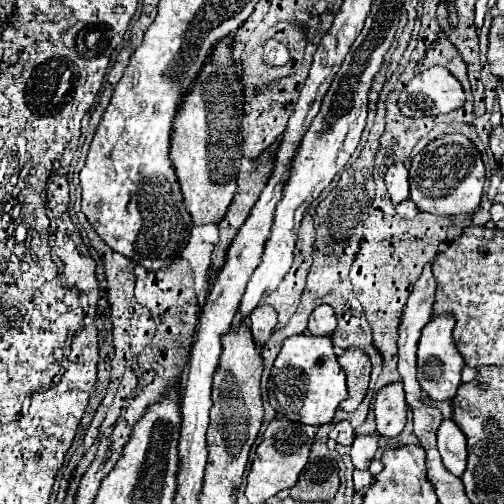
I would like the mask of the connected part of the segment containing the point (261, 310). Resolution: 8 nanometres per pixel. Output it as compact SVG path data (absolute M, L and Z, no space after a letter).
M259 304L251 314L251 332L257 346L263 346L277 324L277 312L269 304Z

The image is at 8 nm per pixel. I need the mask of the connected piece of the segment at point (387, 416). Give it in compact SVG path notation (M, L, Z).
M393 382L383 386L375 396L377 432L387 438L399 436L405 426L405 414L407 414L407 402L403 384Z

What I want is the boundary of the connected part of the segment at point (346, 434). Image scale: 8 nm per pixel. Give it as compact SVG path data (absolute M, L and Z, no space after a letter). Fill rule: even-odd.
M347 420L335 424L335 428L329 432L329 438L335 440L337 444L343 444L343 446L351 446L353 442L353 428Z

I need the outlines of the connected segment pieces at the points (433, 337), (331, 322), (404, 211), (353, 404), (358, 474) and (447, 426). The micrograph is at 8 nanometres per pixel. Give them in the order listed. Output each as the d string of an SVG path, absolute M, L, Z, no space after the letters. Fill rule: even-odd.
M433 314L433 318L421 330L417 348L417 380L431 400L451 400L461 384L461 368L465 362L453 340L453 326L453 314Z
M319 306L317 310L313 310L313 314L309 316L309 326L307 330L313 336L329 336L335 330L335 312L329 306Z
M403 200L401 204L397 204L395 206L397 208L397 214L401 216L401 218L415 218L417 216L417 206L413 204L413 200Z
M351 346L339 356L339 364L343 366L347 374L347 392L349 392L349 396L341 402L341 408L351 414L357 410L361 400L365 398L371 362L369 362L369 356L361 348Z
M353 470L353 480L355 480L355 492L361 492L365 486L371 484L373 476L369 474L369 470Z
M445 420L437 432L437 444L445 468L453 476L461 478L467 466L467 438L461 428L455 422Z

